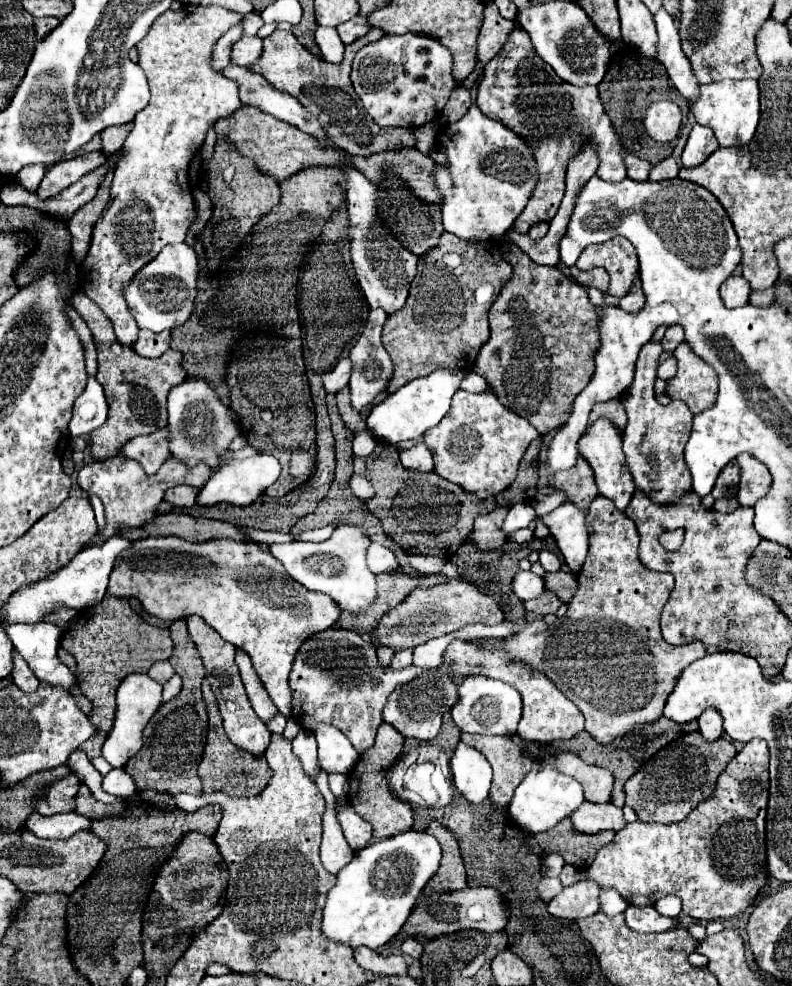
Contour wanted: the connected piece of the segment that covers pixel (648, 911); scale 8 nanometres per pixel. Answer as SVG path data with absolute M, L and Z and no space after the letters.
M628 905L628 909L624 911L624 917L626 917L626 925L640 933L662 933L662 931L680 927L680 923L676 919L662 917L652 905L648 905L648 907Z

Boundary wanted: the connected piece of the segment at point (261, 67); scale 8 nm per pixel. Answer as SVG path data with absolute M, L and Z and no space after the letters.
M374 27L364 39L346 47L346 55L340 65L332 65L304 49L290 31L274 31L270 37L264 39L262 55L256 63L248 65L248 69L268 79L268 83L274 85L278 91L296 97L304 107L308 107L308 111L312 111L312 115L318 115L318 121L328 131L330 139L348 155L370 157L380 151L400 151L404 147L416 147L416 137L412 129L392 129L376 125L372 117L364 111L362 101L350 83L350 65L356 51L378 39L378 35L382 33Z

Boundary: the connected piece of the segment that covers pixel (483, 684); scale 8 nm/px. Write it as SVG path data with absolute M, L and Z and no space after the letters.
M466 677L458 687L458 701L452 707L452 719L464 733L512 736L517 732L520 717L522 717L522 697L508 683L494 681L488 677Z

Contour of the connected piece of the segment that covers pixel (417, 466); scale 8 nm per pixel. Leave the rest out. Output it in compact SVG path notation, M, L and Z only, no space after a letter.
M422 441L406 451L400 451L400 461L410 471L432 471L434 469L432 453L428 451L428 447Z

